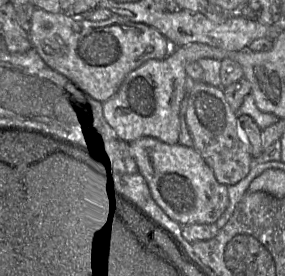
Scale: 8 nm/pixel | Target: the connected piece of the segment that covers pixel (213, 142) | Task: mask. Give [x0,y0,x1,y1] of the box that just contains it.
[186,81,256,185]

